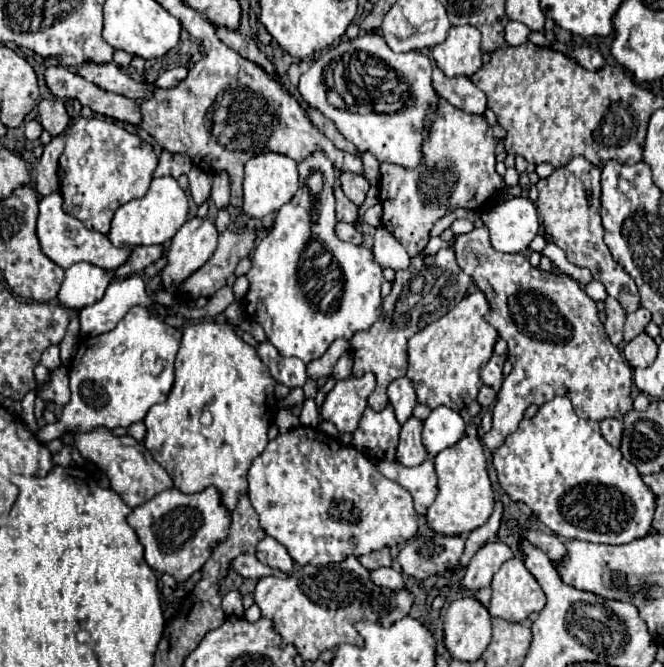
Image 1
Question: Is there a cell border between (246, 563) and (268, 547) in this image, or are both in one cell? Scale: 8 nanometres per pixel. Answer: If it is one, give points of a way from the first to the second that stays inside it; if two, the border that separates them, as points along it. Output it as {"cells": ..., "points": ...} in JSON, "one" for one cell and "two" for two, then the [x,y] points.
{"cells":"two","points":[[254,554],[259,559],[259,562],[262,562],[263,564],[270,566],[271,568],[276,568],[281,572],[287,573],[288,575]]}

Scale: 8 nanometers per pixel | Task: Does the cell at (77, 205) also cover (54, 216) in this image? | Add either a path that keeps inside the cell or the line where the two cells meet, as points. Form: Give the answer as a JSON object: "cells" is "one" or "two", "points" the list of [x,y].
{"cells":"two","points":[[60,192],[63,197],[63,210],[67,214],[83,222],[89,230],[108,235]]}

